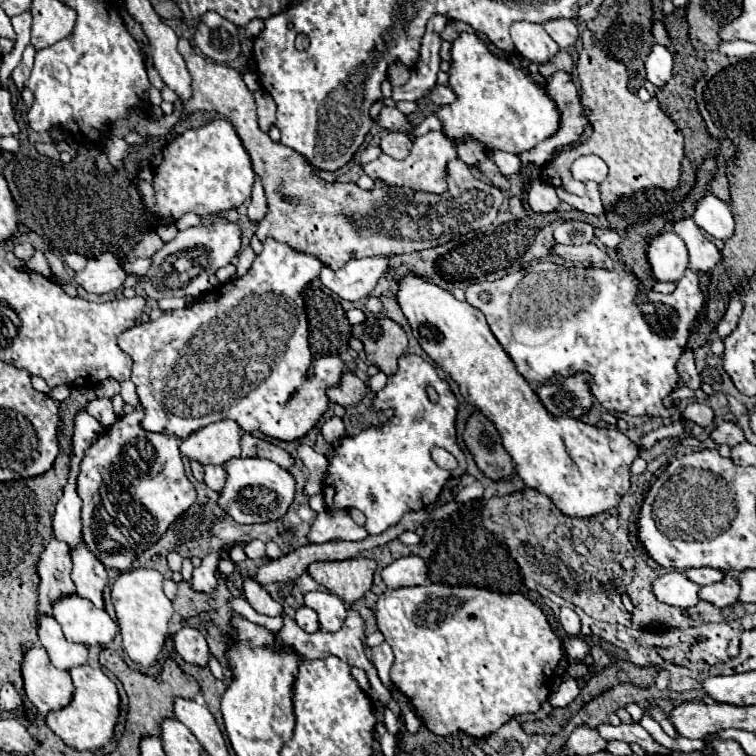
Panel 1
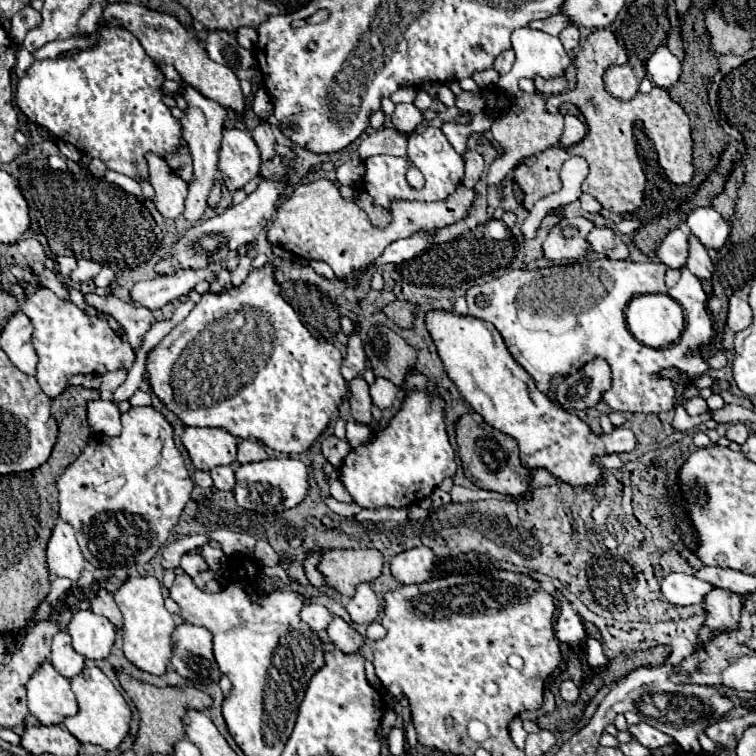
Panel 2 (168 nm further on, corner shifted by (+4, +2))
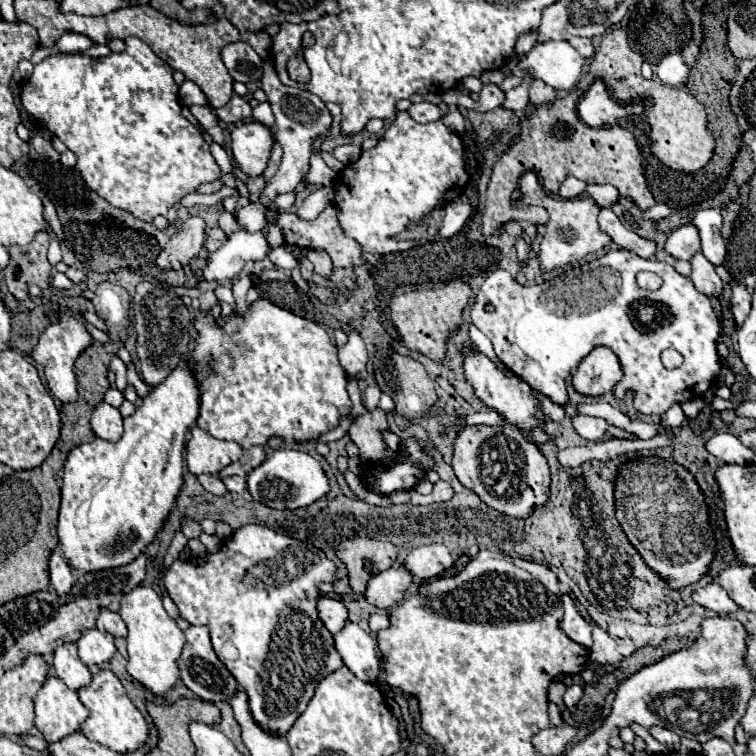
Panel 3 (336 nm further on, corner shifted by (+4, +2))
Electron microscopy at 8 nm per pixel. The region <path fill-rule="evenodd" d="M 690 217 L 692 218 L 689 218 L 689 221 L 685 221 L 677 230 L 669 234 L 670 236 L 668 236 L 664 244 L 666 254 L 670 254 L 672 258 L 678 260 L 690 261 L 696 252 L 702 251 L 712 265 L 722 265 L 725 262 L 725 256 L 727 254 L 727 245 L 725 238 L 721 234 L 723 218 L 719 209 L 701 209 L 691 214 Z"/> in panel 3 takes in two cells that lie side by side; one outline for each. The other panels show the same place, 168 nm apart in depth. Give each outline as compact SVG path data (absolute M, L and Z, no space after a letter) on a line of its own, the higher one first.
M717 208L698 210L691 214L690 223L698 231L701 251L712 265L722 265L726 256L726 241L721 234L723 218Z
M685 221L669 235L664 244L664 250L672 258L690 261L696 252L701 251L698 231L690 221Z

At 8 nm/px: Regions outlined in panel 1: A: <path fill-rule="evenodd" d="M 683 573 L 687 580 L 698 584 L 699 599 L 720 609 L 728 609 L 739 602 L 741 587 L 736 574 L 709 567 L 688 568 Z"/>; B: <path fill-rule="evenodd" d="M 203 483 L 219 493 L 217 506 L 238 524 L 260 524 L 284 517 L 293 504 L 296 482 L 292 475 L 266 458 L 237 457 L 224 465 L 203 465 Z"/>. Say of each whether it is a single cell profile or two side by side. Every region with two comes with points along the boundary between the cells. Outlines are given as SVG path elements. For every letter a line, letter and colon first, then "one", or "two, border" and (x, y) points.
A: two, border (725, 573), (717, 581), (699, 587)
B: two, border (223, 465), (226, 476), (219, 493)

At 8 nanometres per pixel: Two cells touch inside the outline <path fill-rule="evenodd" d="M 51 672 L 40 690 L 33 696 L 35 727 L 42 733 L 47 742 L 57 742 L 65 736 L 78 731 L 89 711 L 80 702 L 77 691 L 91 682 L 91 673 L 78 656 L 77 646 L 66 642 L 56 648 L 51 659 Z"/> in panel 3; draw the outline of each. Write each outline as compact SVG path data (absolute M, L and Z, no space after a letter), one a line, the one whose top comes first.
M66 642L56 648L51 659L51 672L55 673L70 690L78 691L91 682L91 673L78 656L77 646Z
M53 672L33 696L33 705L35 727L47 742L57 742L78 731L89 716L77 691L70 690Z

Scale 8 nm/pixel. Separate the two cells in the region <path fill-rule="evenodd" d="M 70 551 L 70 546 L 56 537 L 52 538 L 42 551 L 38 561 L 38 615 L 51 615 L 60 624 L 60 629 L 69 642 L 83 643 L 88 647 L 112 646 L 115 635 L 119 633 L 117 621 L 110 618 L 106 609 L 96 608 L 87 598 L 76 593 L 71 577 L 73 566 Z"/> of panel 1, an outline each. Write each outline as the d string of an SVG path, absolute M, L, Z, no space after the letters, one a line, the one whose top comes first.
M56 537L42 551L38 561L38 615L51 615L49 607L53 599L76 593L71 577L73 566L70 551L70 546Z
M77 593L58 596L53 599L49 609L69 642L83 643L88 647L109 647L119 633L117 621L110 618L106 609L96 608Z

